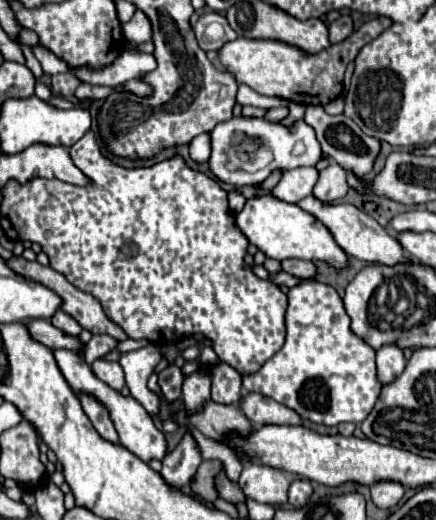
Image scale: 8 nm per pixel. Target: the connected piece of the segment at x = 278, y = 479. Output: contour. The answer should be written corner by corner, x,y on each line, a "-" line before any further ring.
247,464
241,472
239,486
245,496
263,504
285,504
291,478
285,472
265,464

